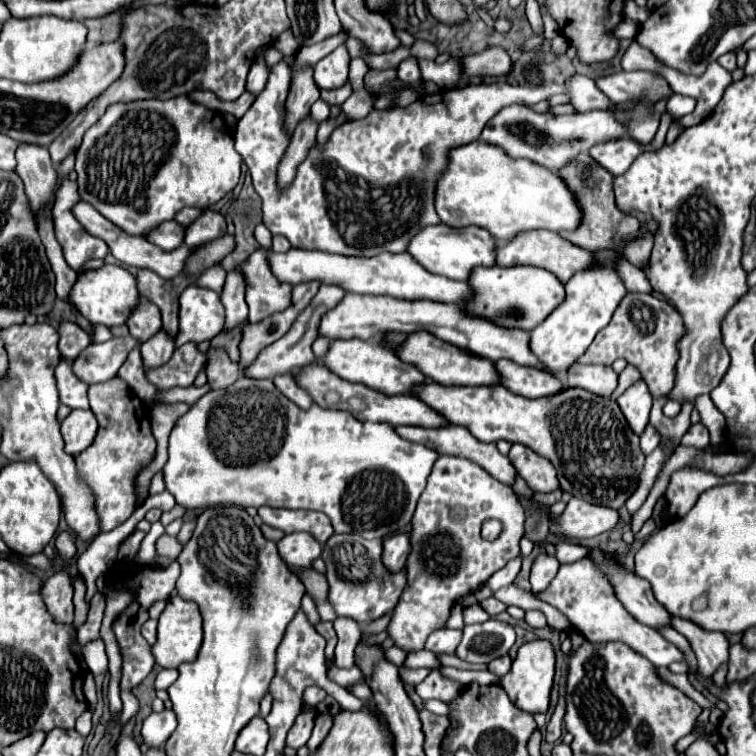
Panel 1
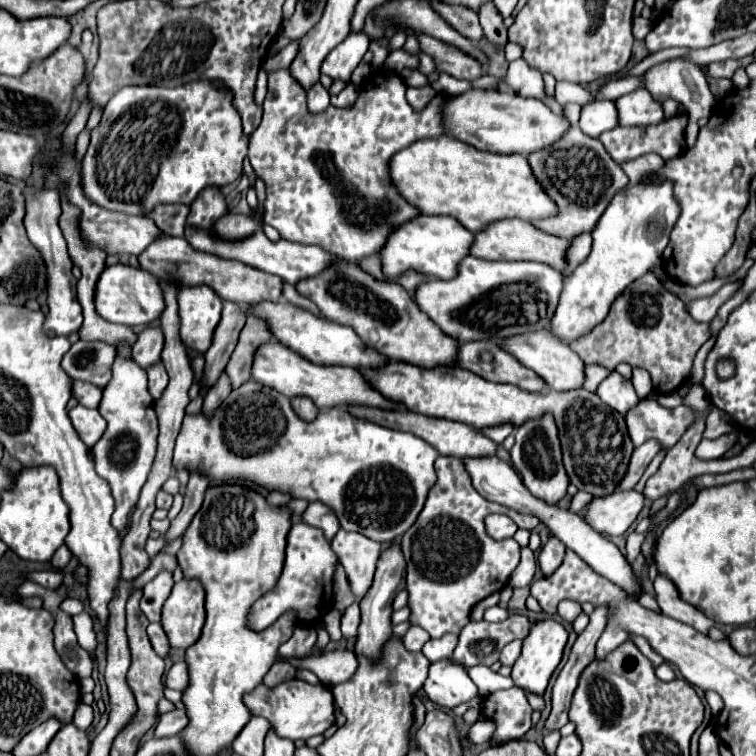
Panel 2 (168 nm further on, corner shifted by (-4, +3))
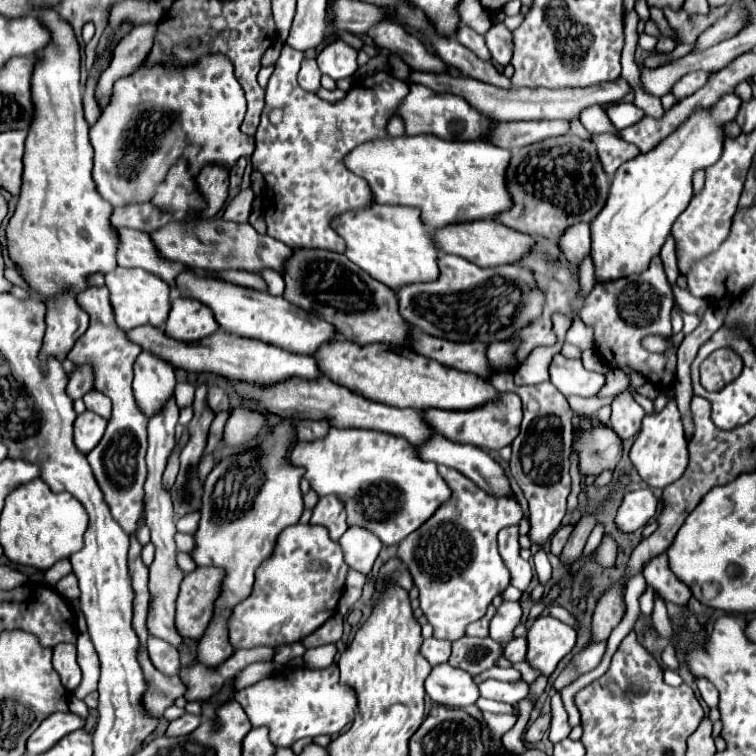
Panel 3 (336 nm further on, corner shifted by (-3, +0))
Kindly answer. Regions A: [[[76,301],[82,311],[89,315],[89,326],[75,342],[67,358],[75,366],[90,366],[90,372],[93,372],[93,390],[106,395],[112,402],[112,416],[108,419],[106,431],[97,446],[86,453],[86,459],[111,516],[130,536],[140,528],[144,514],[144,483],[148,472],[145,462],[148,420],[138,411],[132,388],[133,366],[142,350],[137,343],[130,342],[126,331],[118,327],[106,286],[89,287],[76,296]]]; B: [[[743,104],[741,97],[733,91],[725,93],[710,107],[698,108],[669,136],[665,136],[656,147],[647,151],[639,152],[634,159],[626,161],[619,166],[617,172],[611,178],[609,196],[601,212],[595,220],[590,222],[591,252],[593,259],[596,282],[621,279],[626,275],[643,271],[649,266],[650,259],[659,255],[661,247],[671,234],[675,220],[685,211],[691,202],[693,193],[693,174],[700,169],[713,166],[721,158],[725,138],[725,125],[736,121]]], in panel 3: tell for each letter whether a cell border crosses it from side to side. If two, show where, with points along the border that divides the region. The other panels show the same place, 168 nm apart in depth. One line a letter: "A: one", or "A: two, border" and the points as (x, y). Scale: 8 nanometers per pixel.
A: one
B: one

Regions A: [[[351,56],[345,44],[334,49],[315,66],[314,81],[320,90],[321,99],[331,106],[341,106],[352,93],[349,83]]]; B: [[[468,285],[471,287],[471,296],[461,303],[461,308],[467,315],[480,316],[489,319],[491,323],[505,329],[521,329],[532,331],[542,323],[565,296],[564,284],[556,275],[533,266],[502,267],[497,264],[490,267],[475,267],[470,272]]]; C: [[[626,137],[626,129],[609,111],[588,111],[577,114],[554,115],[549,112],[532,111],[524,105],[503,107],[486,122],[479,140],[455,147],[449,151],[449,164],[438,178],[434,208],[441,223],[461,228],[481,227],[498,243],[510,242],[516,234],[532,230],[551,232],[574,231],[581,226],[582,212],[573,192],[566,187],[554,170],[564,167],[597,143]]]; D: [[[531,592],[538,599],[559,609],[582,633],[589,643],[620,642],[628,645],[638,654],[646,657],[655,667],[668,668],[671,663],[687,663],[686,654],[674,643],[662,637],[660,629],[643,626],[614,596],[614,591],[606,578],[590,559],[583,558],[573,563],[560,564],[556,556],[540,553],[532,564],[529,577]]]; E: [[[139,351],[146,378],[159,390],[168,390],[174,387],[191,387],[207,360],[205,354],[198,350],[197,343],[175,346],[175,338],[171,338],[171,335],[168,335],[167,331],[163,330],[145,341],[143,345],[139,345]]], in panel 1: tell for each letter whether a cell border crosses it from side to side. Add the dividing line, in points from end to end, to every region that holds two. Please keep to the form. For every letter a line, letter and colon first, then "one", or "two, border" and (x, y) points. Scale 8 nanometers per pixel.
A: two, border (348, 82), (332, 89), (322, 88), (320, 90)
B: one
C: two, border (479, 140), (490, 145), (499, 146), (514, 158), (529, 158), (553, 170)
D: two, border (560, 564), (549, 584), (535, 594)
E: two, border (176, 346), (165, 363), (145, 370)

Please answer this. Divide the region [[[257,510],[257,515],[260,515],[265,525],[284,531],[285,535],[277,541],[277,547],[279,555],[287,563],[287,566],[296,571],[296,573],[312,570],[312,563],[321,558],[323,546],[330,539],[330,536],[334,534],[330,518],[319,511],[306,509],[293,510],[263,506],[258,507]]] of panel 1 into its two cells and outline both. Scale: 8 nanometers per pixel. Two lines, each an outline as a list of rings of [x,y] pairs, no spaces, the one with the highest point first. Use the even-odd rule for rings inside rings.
[[[268,506],[258,507],[257,510],[257,515],[260,515],[265,525],[280,529],[285,534],[310,533],[322,546],[334,534],[330,518],[319,511],[280,509]]]
[[[310,533],[285,534],[277,541],[279,555],[287,566],[296,573],[312,570],[313,564],[321,558],[323,546]]]

